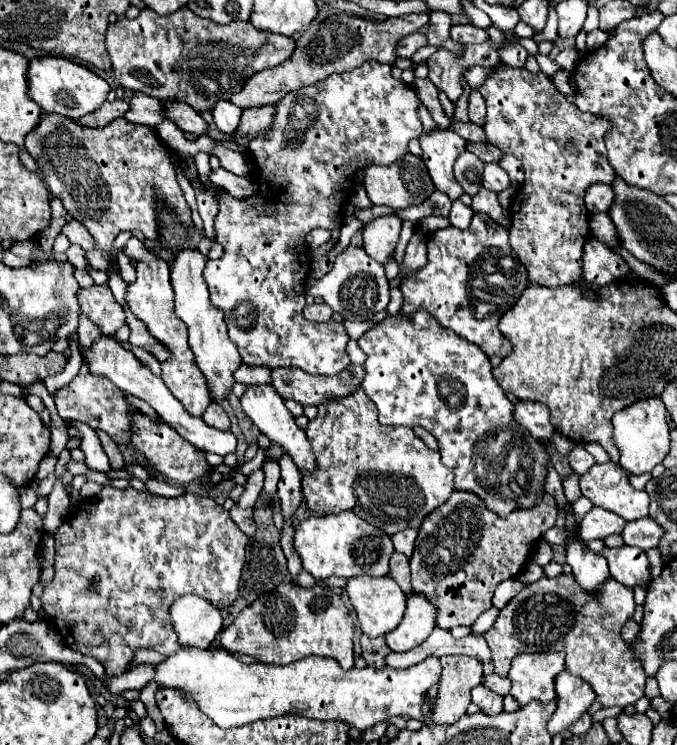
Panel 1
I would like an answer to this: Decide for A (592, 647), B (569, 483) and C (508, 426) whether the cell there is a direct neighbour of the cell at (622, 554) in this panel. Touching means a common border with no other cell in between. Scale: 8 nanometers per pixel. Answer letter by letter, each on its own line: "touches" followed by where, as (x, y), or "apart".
A: touches (621, 583)
B: apart
C: apart

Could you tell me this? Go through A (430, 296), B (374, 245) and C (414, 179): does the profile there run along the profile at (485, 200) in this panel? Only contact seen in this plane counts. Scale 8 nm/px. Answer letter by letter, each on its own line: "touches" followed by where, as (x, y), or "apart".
A: touches (493, 219)
B: apart
C: apart

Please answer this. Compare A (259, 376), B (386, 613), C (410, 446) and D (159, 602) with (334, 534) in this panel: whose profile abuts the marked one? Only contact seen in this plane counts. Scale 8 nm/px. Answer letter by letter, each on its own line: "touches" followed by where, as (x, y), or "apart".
A: apart
B: touches (368, 575)
C: touches (359, 517)
D: apart

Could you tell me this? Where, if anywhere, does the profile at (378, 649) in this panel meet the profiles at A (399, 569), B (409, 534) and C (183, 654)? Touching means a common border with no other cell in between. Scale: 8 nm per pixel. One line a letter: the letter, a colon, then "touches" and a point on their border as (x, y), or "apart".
A: apart
B: apart
C: touches (376, 667)

